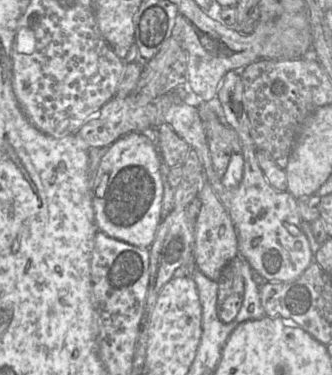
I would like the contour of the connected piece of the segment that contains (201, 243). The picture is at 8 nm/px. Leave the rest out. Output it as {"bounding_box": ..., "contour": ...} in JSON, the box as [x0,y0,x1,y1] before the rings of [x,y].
{"bounding_box":[193,183,238,281],"contour":[[[208,183],[201,185],[197,196],[201,207],[194,223],[193,259],[206,277],[218,281],[226,264],[238,255],[237,233],[227,209]]]}

